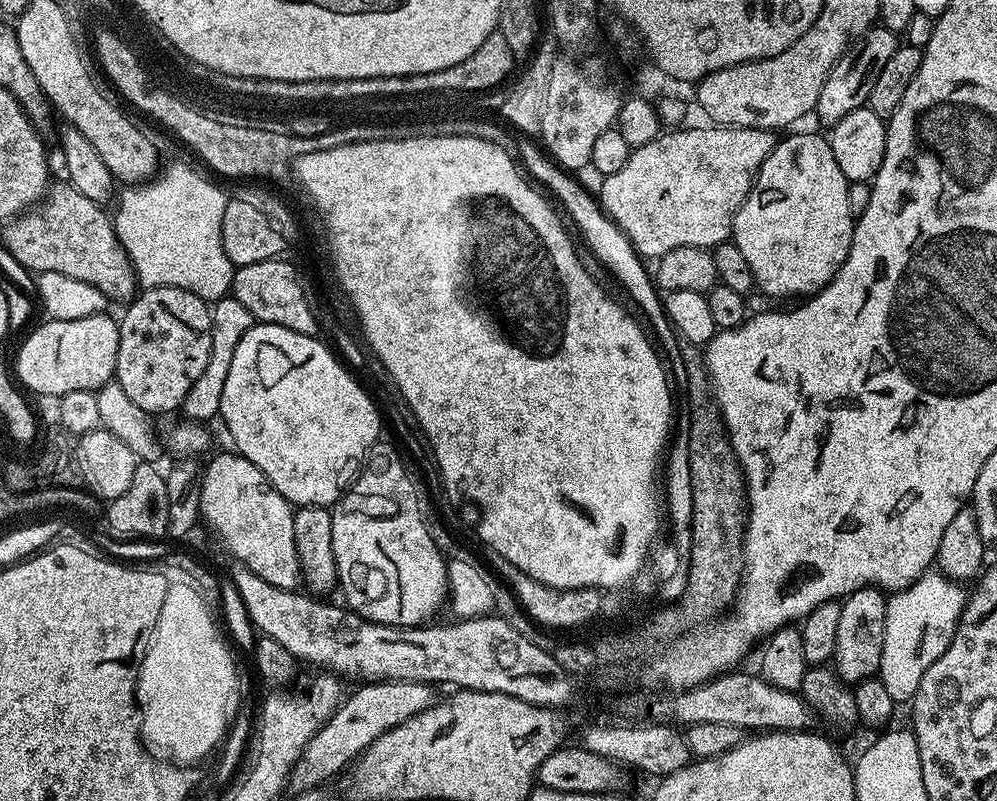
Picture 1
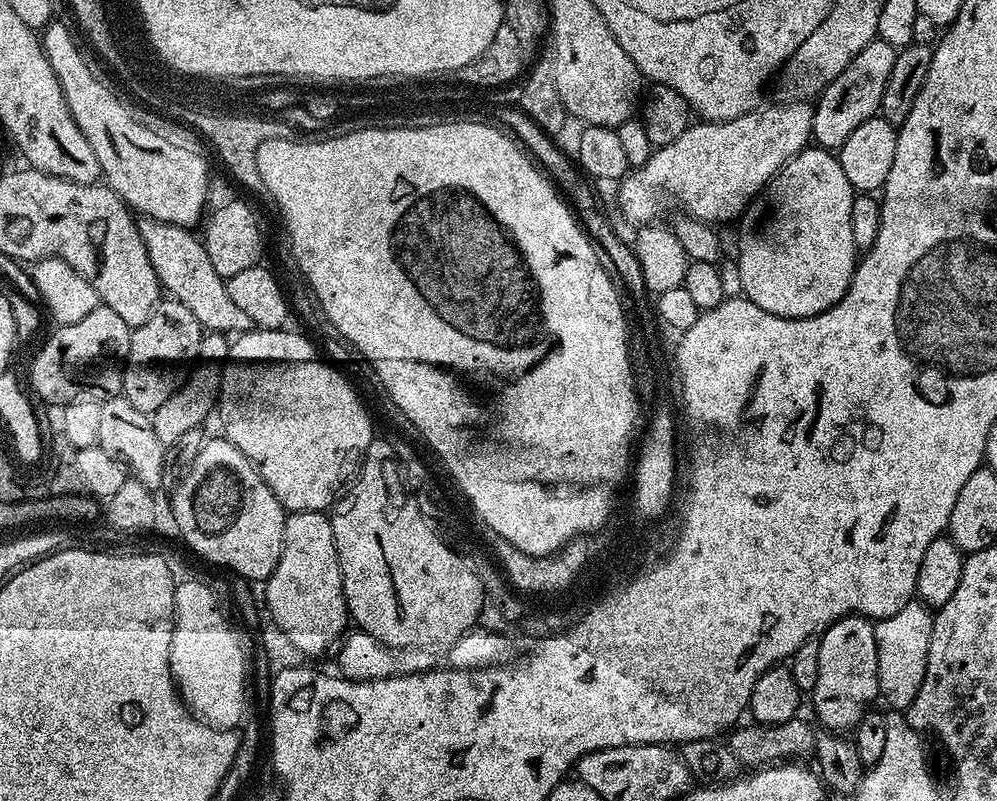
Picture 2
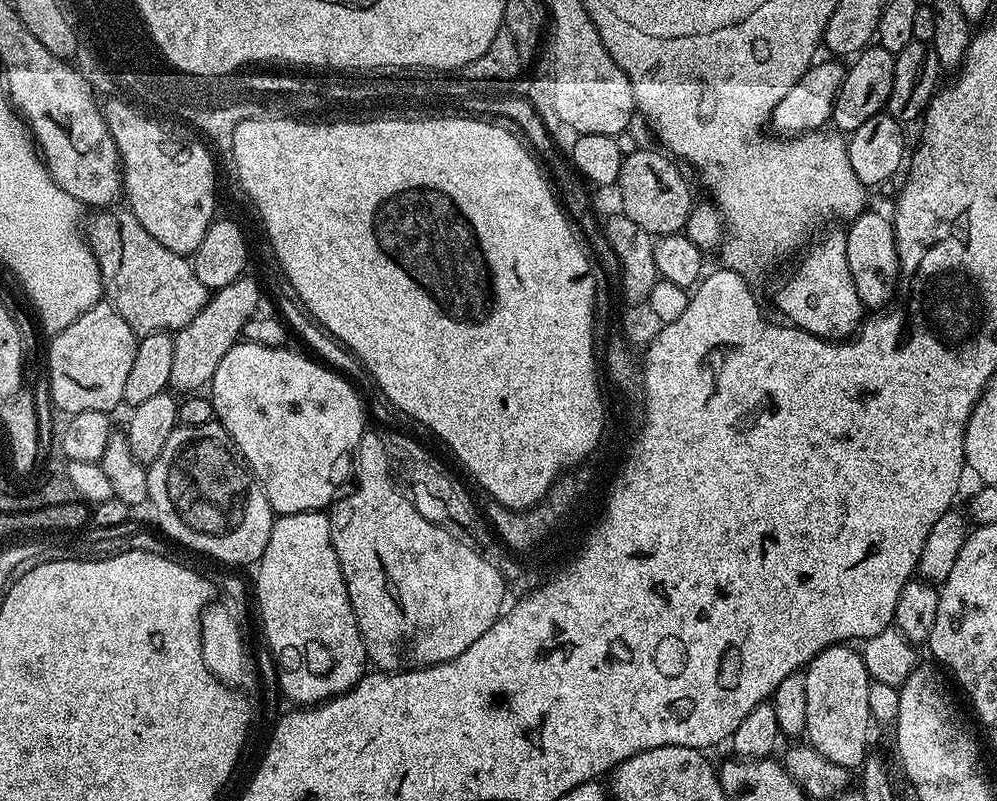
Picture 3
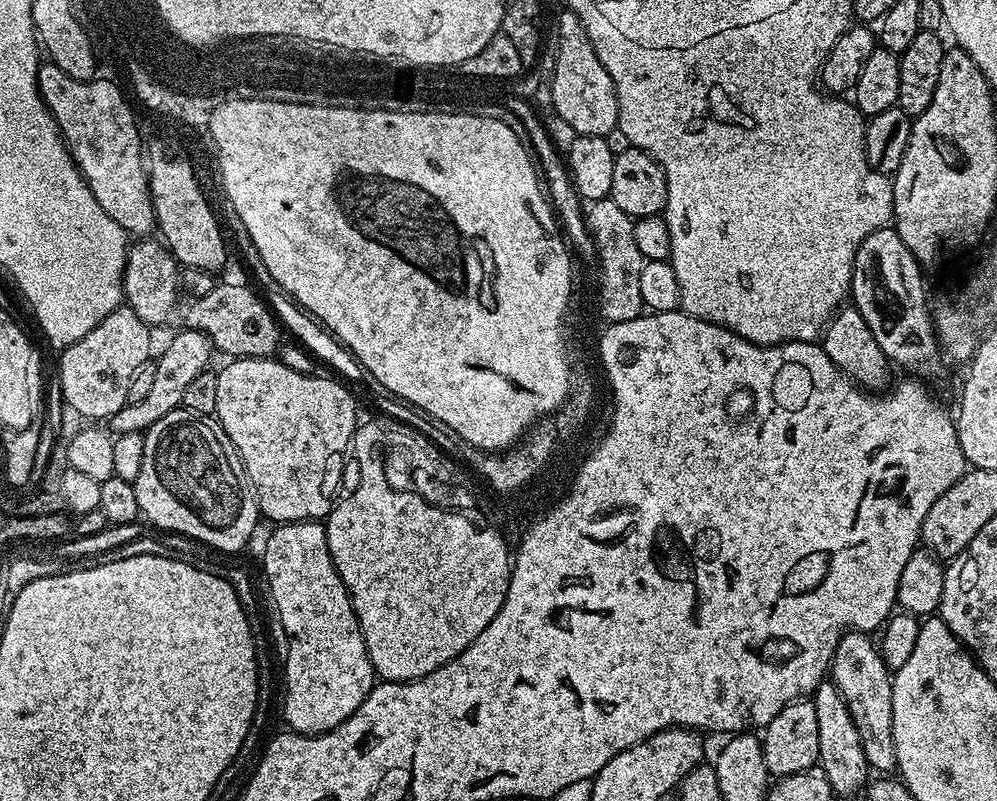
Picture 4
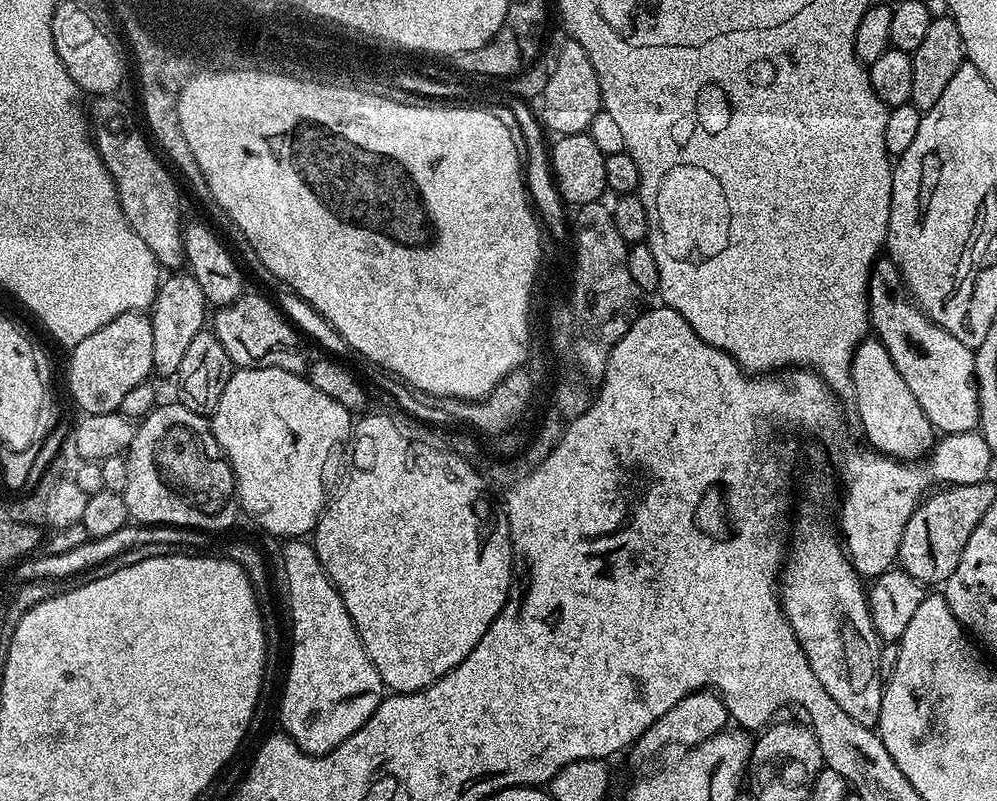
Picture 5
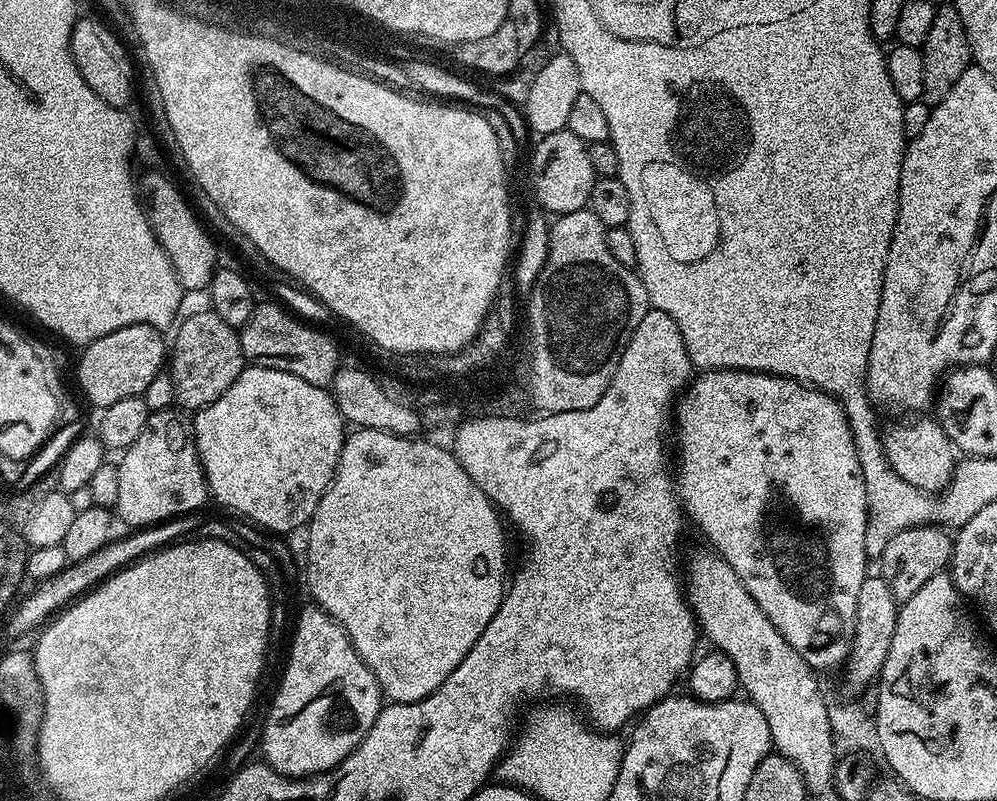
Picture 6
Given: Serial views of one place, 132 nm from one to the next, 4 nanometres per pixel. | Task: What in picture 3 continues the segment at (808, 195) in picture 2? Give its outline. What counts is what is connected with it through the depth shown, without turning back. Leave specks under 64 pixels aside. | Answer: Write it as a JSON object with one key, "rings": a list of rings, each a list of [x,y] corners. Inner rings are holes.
{"rings":[[[827,232],[817,235],[807,245],[800,265],[789,274],[788,281],[776,292],[776,308],[784,315],[781,317],[787,323],[805,328],[810,334],[821,336],[824,340],[844,342],[859,333],[860,325],[866,319],[866,309],[858,298],[854,278],[850,278],[844,232]]]}

